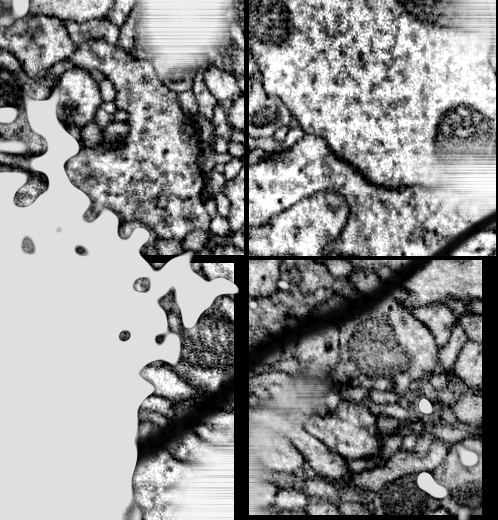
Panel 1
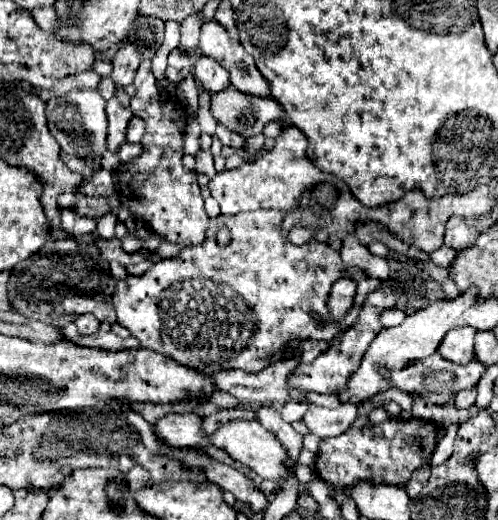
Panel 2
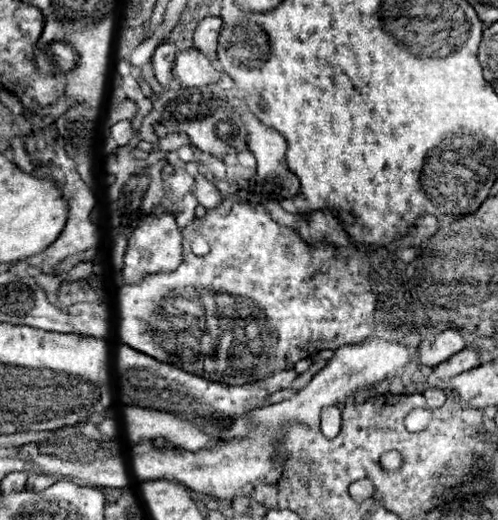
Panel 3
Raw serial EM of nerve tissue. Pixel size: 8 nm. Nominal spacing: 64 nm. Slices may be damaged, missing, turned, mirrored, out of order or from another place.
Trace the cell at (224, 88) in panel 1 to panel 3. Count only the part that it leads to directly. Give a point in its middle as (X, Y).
(192, 69)

